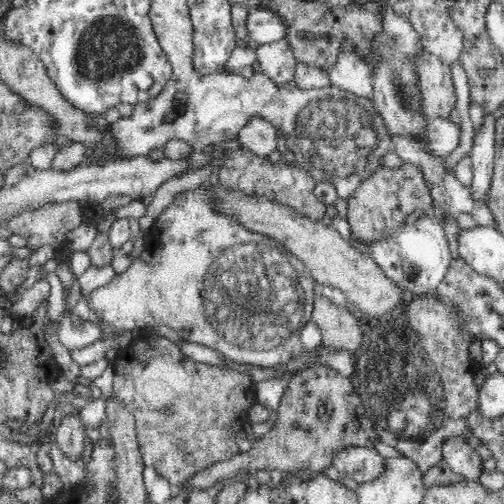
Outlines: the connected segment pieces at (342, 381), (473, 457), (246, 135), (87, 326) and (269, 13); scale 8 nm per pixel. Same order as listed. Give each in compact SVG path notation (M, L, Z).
M314 364L294 375L294 380L286 386L282 396L278 418L274 426L258 437L251 449L245 454L238 454L232 460L213 464L206 472L198 472L183 487L206 491L214 489L215 483L228 480L240 469L246 471L290 471L294 474L304 469L317 473L331 467L332 454L344 446L366 446L373 448L377 442L372 421L366 416L366 409L354 388L350 378L340 374L330 365Z
M447 437L441 446L443 460L450 469L468 481L479 481L483 474L482 462L485 454L474 450L462 437Z
M252 117L248 124L239 130L240 143L254 154L268 157L278 146L276 128L260 117Z
M65 306L62 312L62 324L58 329L58 339L68 351L82 349L99 341L104 335L100 327L91 319L84 321L74 310Z
M261 6L248 13L247 29L256 44L270 44L287 38L287 24L272 7Z

